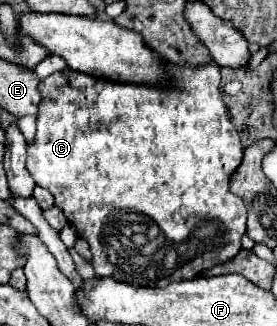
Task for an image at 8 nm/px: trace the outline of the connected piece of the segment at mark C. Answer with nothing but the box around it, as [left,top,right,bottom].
[27,62,247,288]

